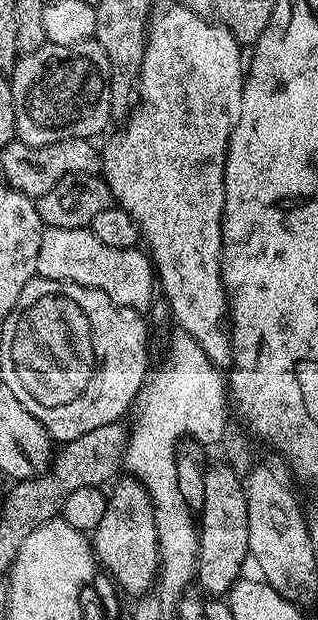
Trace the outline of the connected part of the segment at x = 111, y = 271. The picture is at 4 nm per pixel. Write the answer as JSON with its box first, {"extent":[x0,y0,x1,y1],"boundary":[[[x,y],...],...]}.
{"extent":[35,227,157,310],"boundary":[[[44,227],[35,271],[50,280],[64,280],[101,290],[121,308],[144,310],[157,296],[157,277],[150,255],[138,247],[105,246],[90,228]]]}

